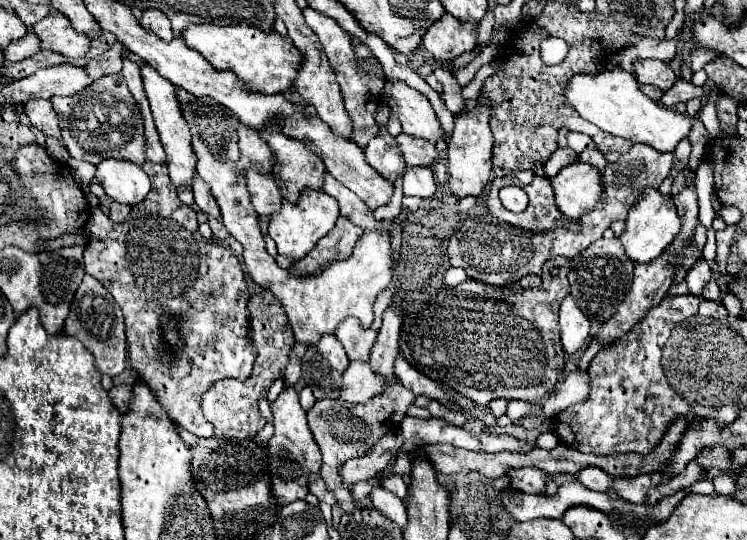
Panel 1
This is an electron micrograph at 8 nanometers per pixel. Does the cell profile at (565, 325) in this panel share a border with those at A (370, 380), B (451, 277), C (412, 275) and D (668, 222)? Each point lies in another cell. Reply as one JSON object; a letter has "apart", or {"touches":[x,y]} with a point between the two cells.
{"A":"apart","B":"apart","C":{"touches":[558,326]},"D":"apart"}

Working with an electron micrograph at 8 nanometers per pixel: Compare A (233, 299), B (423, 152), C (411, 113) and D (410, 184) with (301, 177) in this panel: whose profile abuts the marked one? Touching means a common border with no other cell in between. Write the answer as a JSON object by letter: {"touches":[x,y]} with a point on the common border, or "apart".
{"A":"apart","B":"apart","C":"apart","D":"apart"}

